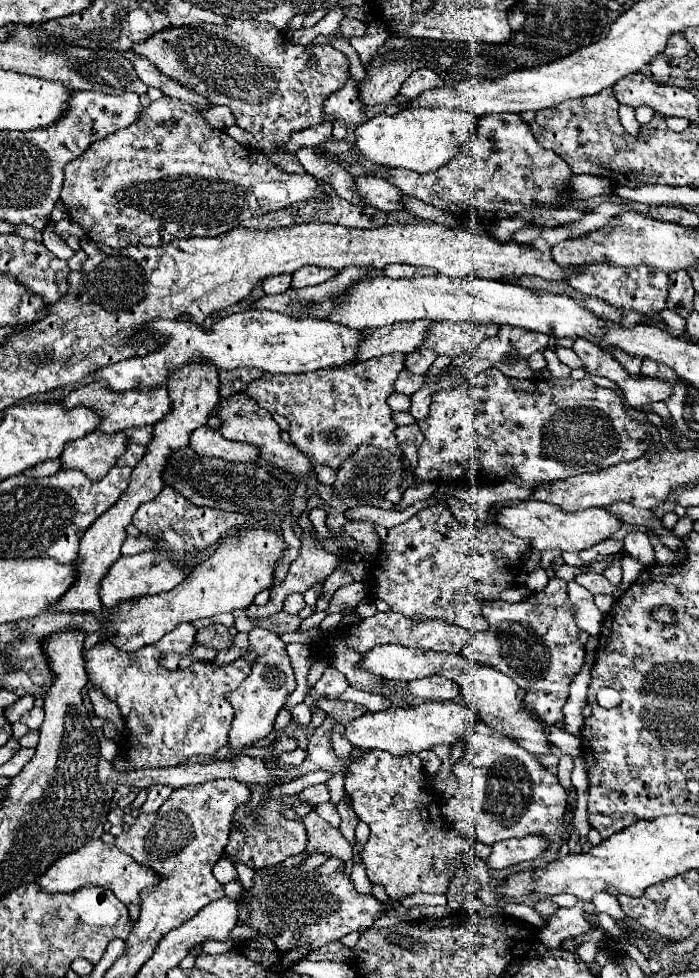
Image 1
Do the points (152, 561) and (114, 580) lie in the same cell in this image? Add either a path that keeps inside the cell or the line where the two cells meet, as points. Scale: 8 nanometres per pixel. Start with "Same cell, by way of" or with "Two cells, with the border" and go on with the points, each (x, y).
Same cell, by way of (125, 560)

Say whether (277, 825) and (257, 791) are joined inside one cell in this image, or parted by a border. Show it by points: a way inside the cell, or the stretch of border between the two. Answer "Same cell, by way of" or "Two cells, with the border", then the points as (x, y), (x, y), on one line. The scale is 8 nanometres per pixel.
Same cell, by way of (257, 810)

